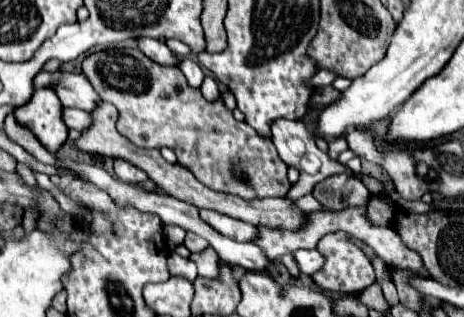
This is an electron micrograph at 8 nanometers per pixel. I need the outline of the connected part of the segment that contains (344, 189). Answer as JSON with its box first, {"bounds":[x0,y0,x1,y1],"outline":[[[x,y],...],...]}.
{"bounds":[312,175,368,211],"outline":[[[332,175],[322,183],[316,183],[312,195],[330,211],[342,211],[344,207],[356,207],[368,203],[368,189],[362,181],[350,175]]]}

